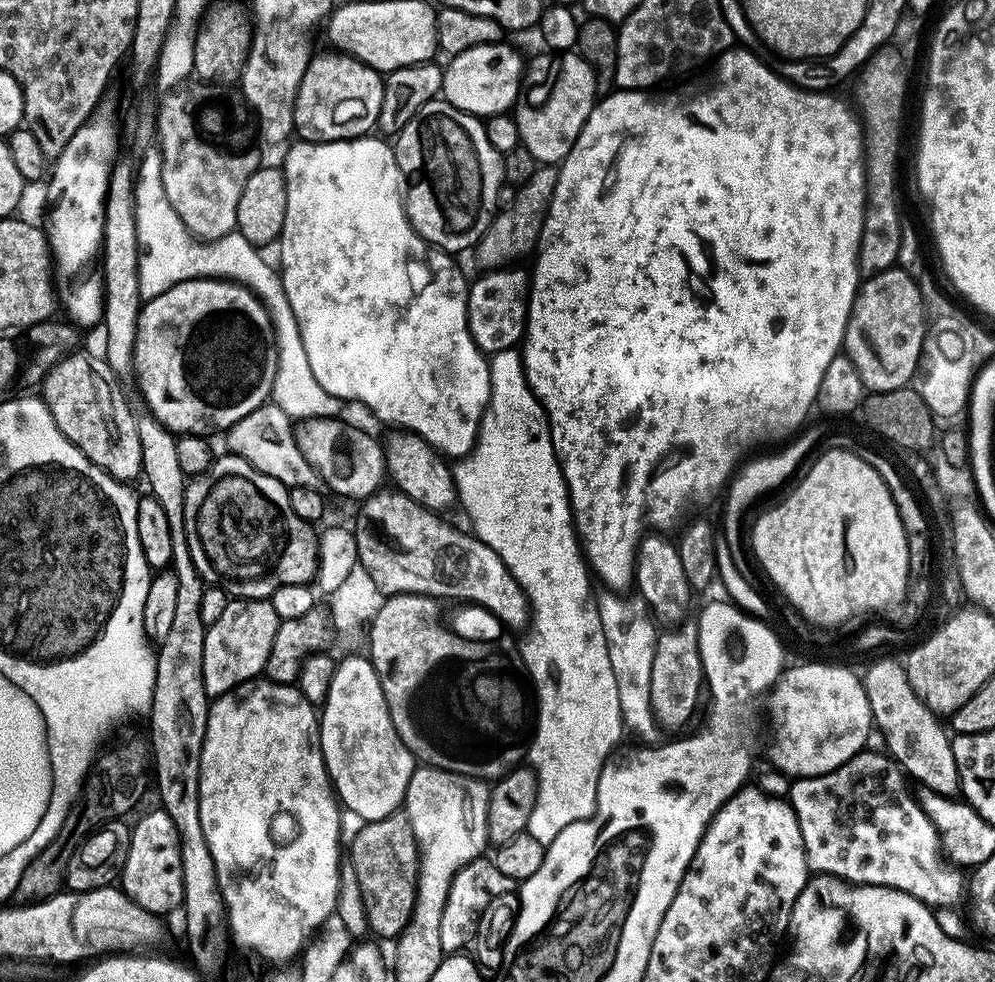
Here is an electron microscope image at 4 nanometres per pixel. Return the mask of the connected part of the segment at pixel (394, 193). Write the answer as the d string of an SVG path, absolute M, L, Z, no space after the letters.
M375 135L359 136L356 140L332 140L314 144L296 142L296 145L284 156L282 171L286 178L286 222L278 241L280 248L279 274L284 283L286 298L290 298L290 307L294 309L294 318L298 318L298 330L302 330L302 346L306 346L306 358L310 361L310 370L318 378L318 386L326 394L334 394L341 402L357 400L365 404L370 411L386 423L397 429L412 432L422 437L437 453L444 452L451 458L462 458L476 444L476 434L480 431L480 418L488 406L490 394L489 357L476 347L468 329L468 289L469 277L460 273L453 257L441 248L428 245L408 221L406 196L402 191L400 167L396 161L393 145L384 140L375 140Z

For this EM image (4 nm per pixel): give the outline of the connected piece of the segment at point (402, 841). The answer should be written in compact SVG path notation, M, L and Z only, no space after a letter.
M397 810L381 820L367 821L362 830L358 830L350 852L350 862L358 874L358 886L366 906L369 929L380 936L399 937L412 919L420 859L420 850L416 847L414 830L407 815Z

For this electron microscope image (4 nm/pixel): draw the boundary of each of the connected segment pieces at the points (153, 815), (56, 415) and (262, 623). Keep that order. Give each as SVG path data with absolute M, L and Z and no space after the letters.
M159 806L153 808L153 812L146 813L137 824L131 825L130 850L122 865L124 873L121 876L119 873L118 880L121 880L122 891L134 903L142 906L142 910L165 914L175 908L177 911L184 903L180 835L174 822L170 822L170 814L166 814Z
M83 350L70 352L44 376L42 399L58 430L62 430L94 466L106 470L116 480L139 481L144 466L142 442L138 438L140 425L116 385L116 376L103 355L91 356Z
M229 599L226 610L206 628L206 646L202 650L206 694L215 698L247 680L257 679L266 666L266 658L270 658L270 646L274 646L274 634L278 634L279 625L280 619L274 614L271 599Z

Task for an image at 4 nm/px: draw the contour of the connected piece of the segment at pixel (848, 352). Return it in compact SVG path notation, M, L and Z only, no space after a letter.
M893 266L869 275L856 289L842 352L854 362L854 370L858 370L869 393L898 391L913 383L924 338L930 331L926 302L916 284L917 277Z

